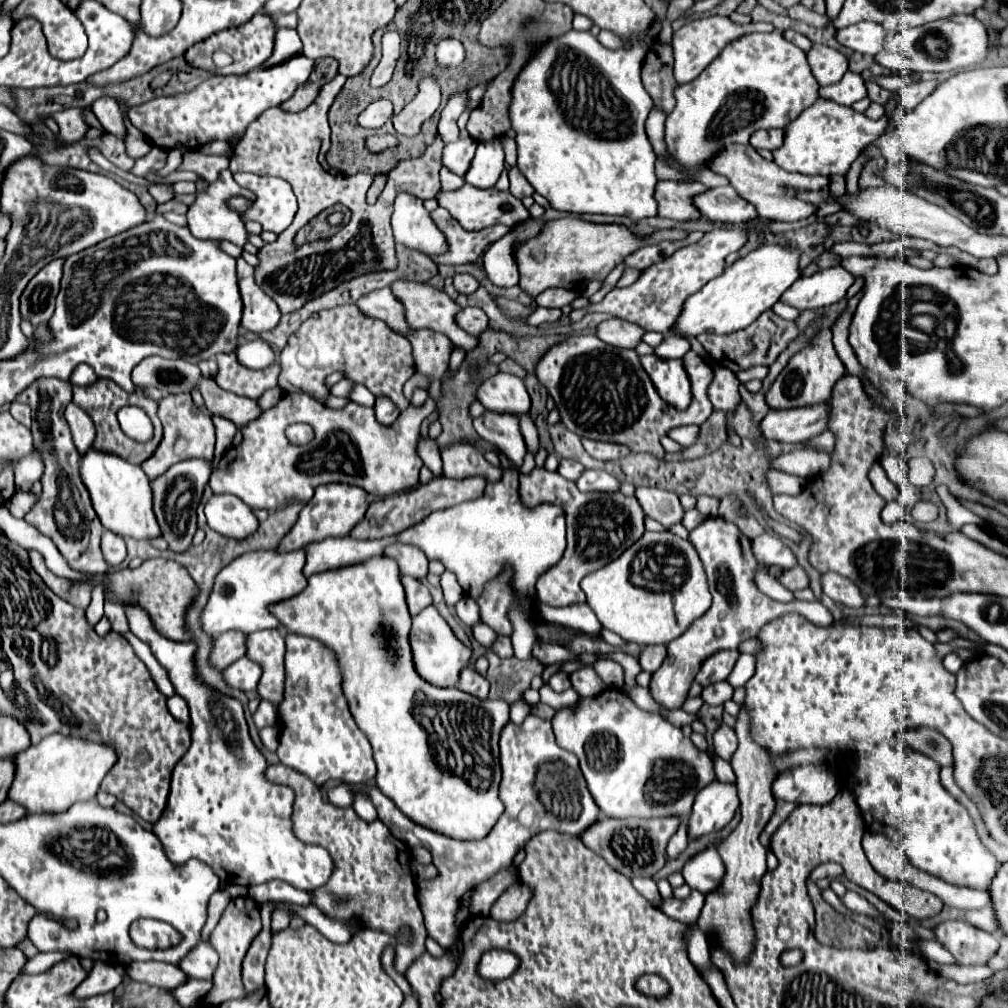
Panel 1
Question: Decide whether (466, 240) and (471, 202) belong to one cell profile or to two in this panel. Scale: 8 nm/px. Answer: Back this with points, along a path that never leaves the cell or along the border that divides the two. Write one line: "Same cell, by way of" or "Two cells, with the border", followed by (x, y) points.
Two cells, with the border (440, 206), (444, 207), (451, 214), (451, 217), (467, 231), (480, 231), (481, 229), (498, 224), (506, 225), (511, 229)

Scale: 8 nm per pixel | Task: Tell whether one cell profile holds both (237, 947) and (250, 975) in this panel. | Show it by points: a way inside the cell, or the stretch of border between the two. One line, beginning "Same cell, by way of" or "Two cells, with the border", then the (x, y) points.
Two cells, with the border (246, 992), (245, 988), (242, 988), (241, 965), (253, 939), (261, 932), (261, 929)

